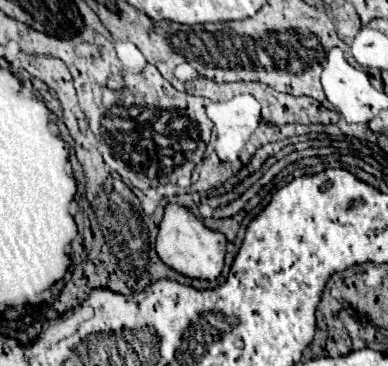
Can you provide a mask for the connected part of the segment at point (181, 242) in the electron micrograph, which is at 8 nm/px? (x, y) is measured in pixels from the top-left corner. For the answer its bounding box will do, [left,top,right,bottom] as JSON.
[156,205,226,281]

